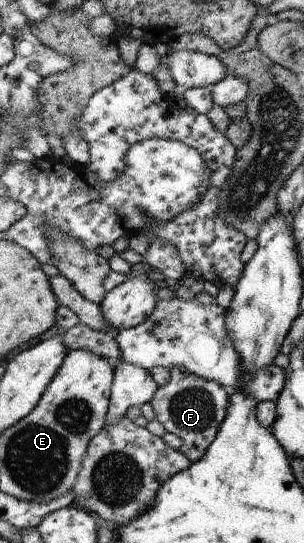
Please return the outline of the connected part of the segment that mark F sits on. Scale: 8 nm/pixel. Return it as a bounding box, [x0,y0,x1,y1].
[150,367,230,463]

